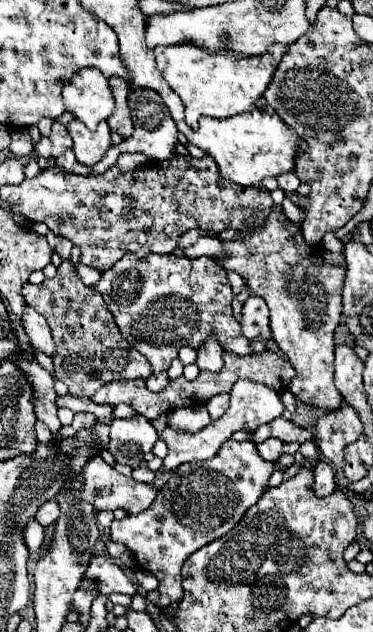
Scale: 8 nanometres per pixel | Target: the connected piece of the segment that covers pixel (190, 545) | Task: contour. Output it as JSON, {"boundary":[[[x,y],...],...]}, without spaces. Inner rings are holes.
{"boundary":[[[228,439],[228,441],[222,443],[220,451],[212,459],[206,459],[206,461],[200,461],[200,463],[180,465],[176,469],[176,473],[158,491],[158,497],[154,499],[154,503],[146,511],[142,511],[138,515],[128,515],[122,521],[116,521],[116,519],[112,521],[110,539],[124,543],[134,553],[138,567],[142,567],[142,569],[146,569],[146,571],[150,571],[158,577],[158,581],[160,581],[160,589],[158,589],[160,603],[158,603],[158,607],[164,609],[164,607],[180,601],[180,597],[184,593],[182,591],[182,575],[180,575],[182,563],[194,551],[198,551],[202,545],[226,535],[242,519],[242,515],[266,493],[268,479],[270,479],[272,473],[274,473],[274,463],[264,461],[258,455],[258,449],[252,441],[238,443],[234,439]]]}

